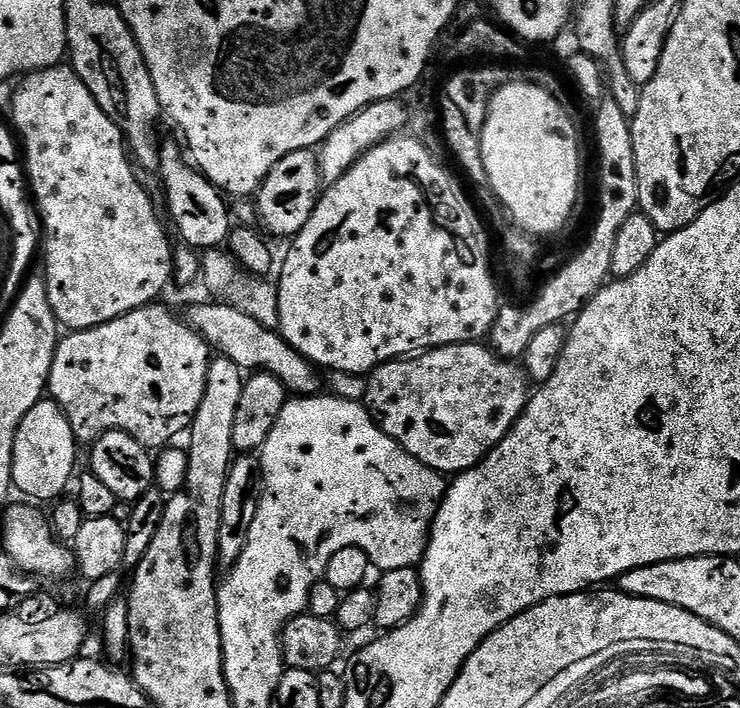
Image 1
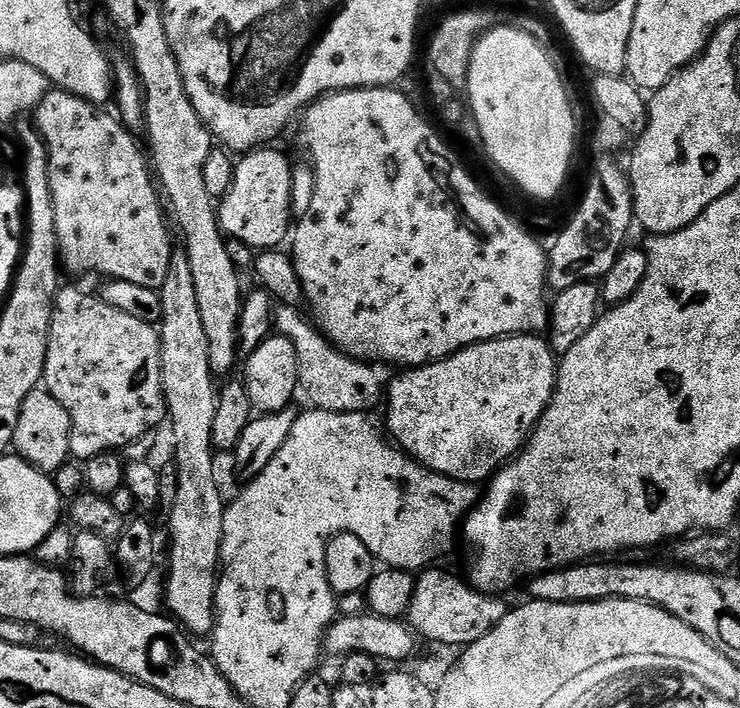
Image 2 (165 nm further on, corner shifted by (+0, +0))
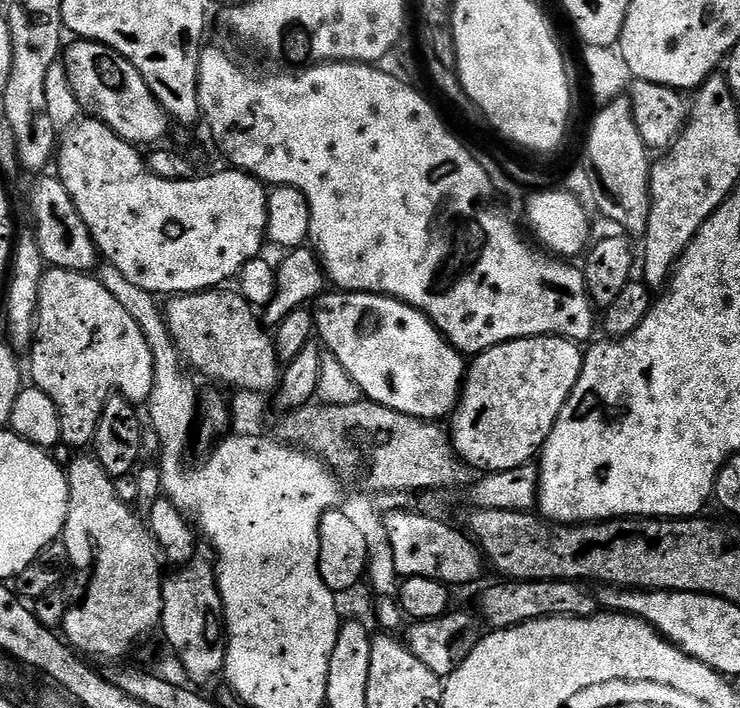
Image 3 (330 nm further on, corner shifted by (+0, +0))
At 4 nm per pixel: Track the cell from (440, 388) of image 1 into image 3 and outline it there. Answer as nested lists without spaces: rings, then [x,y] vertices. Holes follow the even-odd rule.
[[[527,336],[480,353],[467,365],[460,401],[450,417],[450,439],[454,450],[470,467],[484,474],[514,470],[535,461],[578,382],[583,365],[581,345],[561,336]]]

